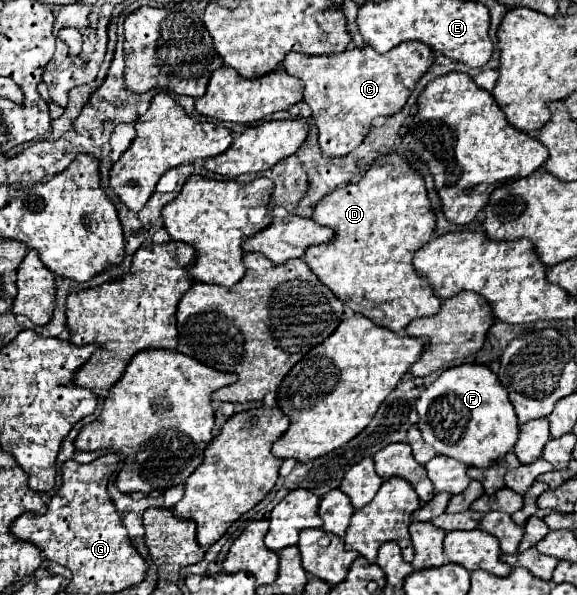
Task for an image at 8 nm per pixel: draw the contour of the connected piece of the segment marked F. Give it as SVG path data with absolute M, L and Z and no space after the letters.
M460 364L444 370L434 384L430 384L420 398L416 400L418 410L418 428L426 444L430 444L438 454L456 458L468 466L488 468L490 464L502 460L506 452L510 452L518 440L518 418L514 416L514 406L508 400L506 388L502 388L498 376L482 364Z

